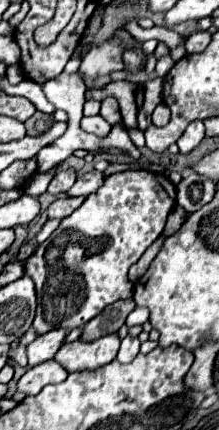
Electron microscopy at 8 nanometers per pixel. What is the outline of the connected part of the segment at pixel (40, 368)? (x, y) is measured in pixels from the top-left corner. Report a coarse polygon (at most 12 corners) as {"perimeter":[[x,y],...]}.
{"perimeter":[[55,361],[31,367],[17,389],[37,395],[49,383],[67,379]]}

